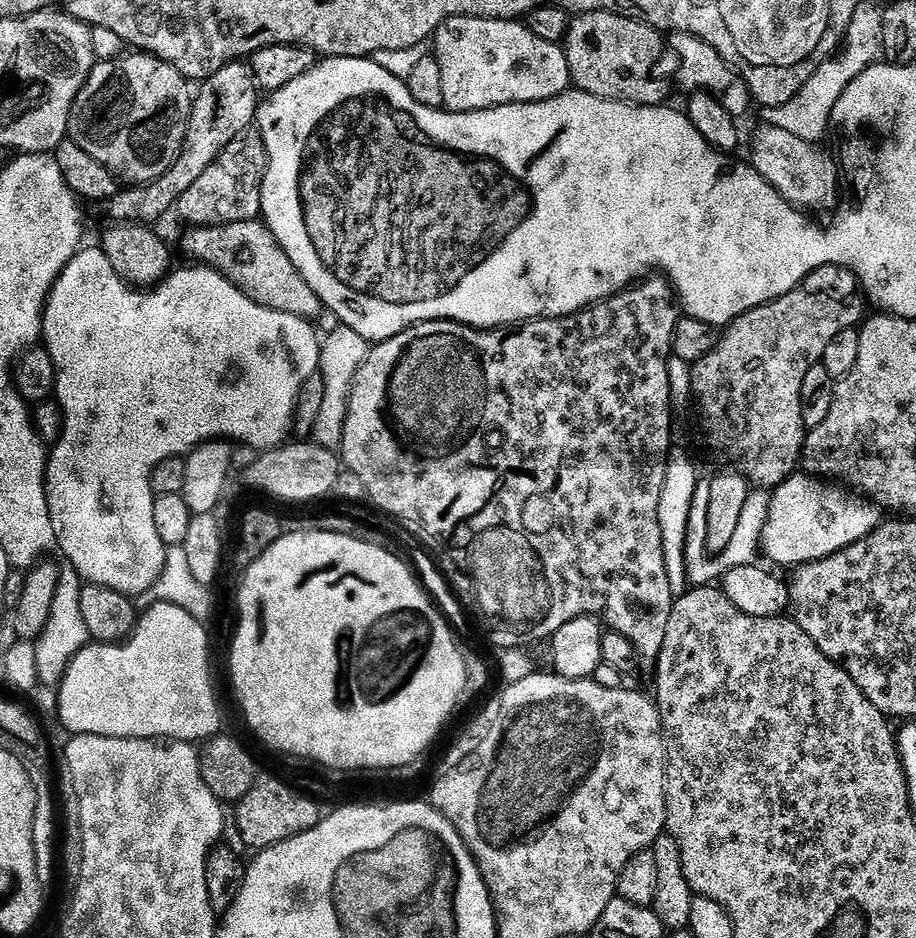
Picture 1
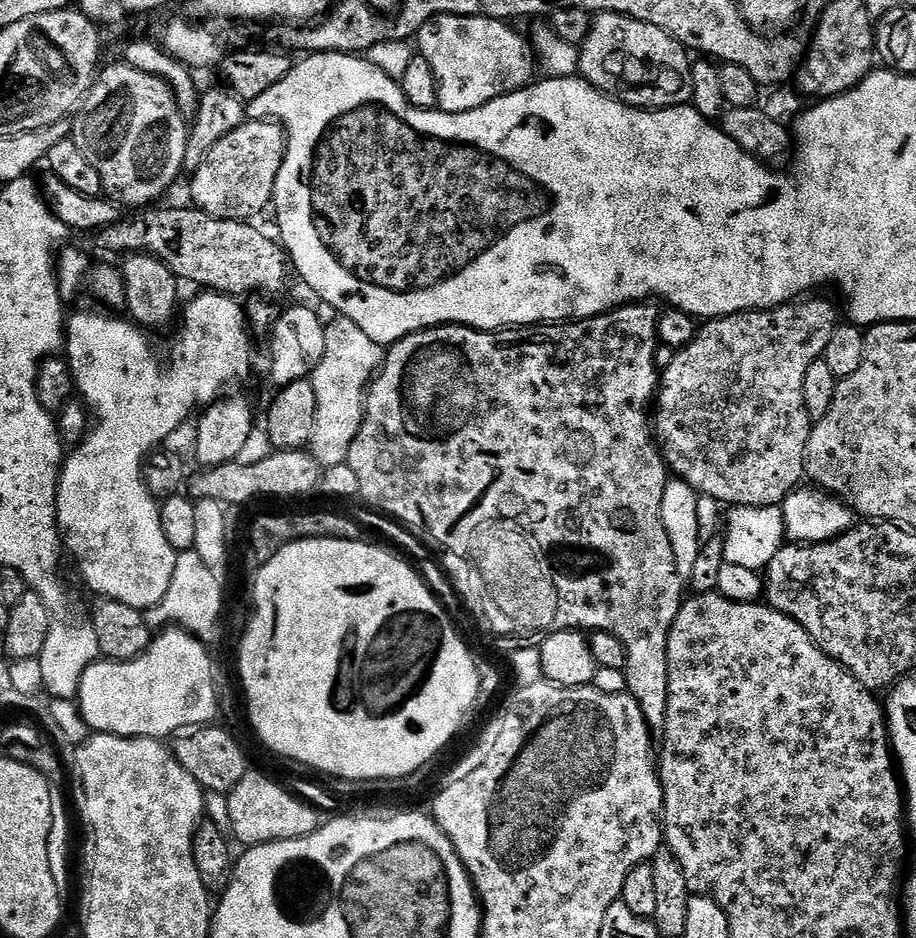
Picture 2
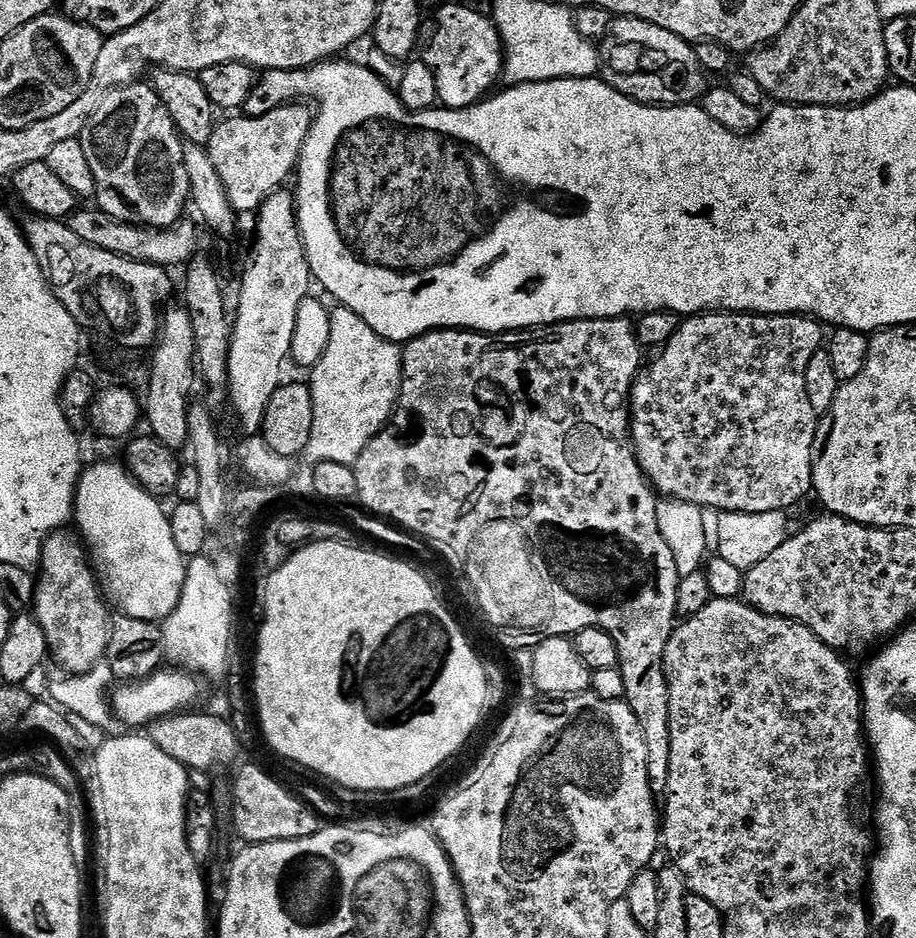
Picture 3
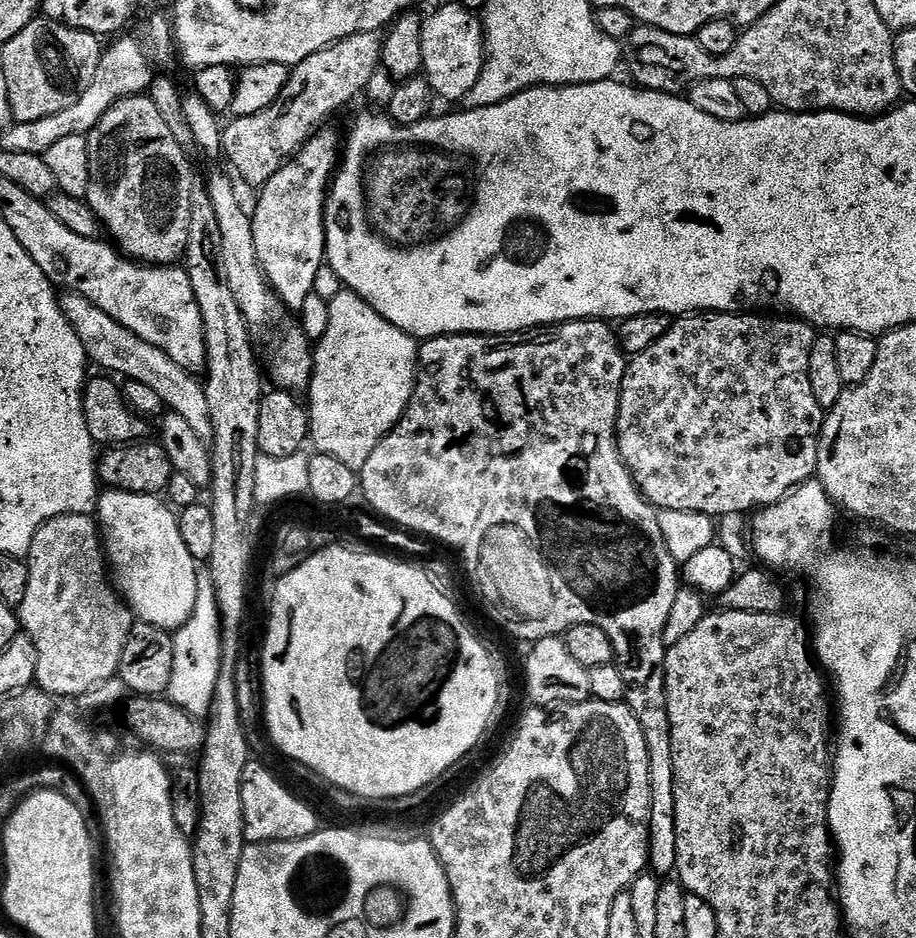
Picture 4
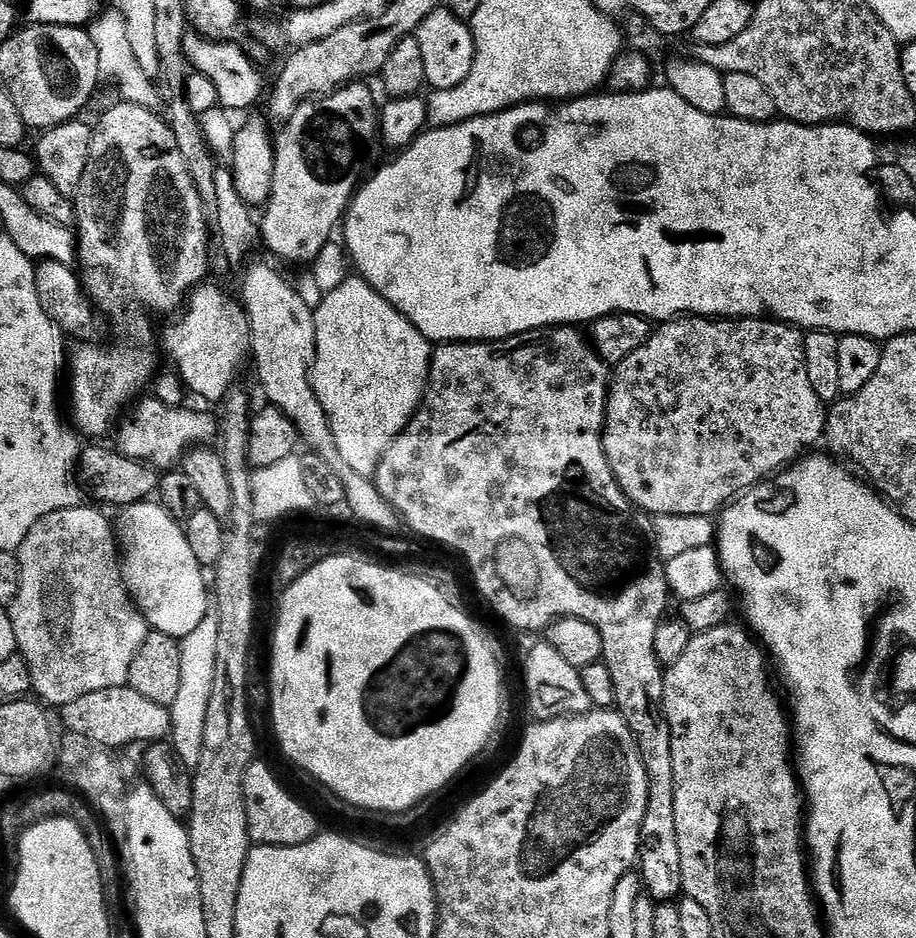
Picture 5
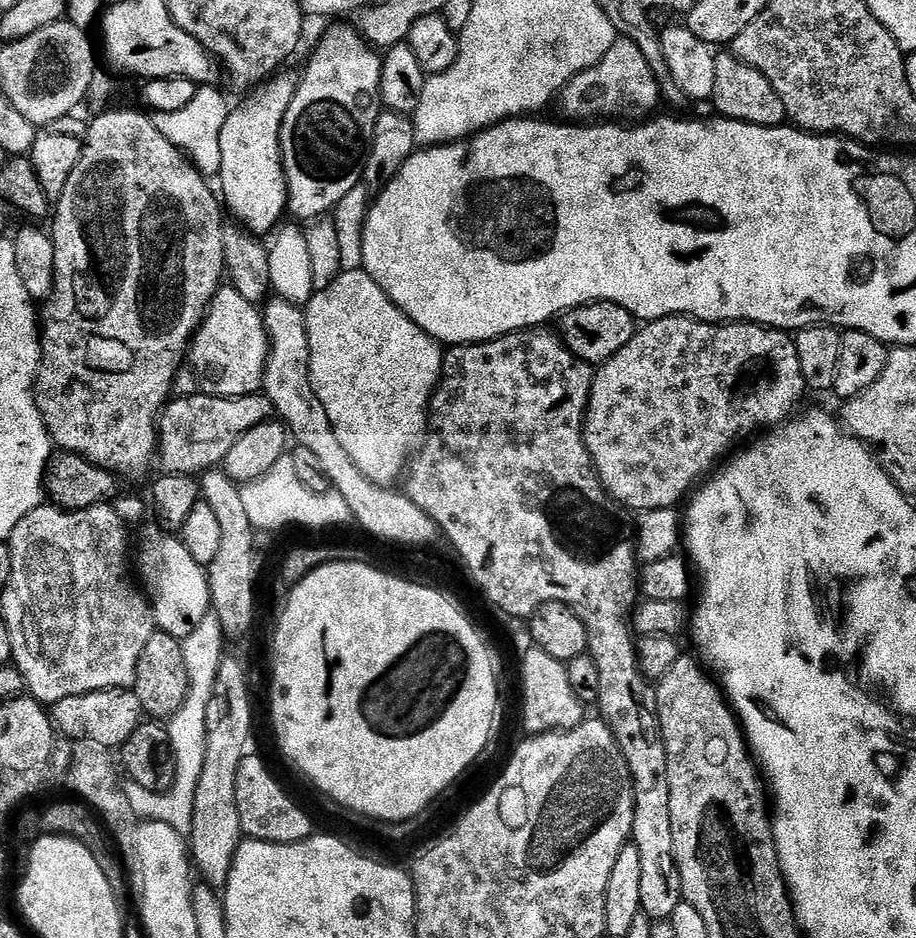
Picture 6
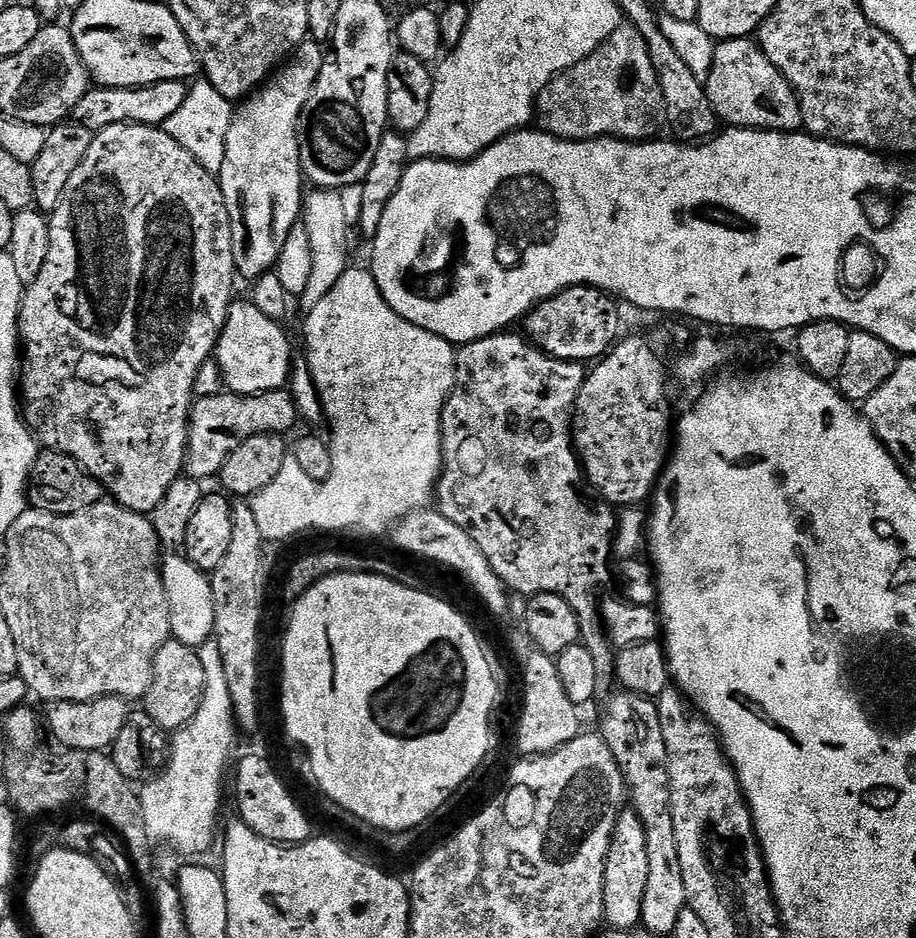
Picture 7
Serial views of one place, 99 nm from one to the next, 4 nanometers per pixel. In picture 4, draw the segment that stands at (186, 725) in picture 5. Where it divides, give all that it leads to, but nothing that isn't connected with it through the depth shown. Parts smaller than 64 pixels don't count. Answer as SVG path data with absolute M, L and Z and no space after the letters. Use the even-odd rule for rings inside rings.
M209 567L197 569L198 588L195 606L183 627L173 635L174 665L166 698L182 710L195 716L204 716L212 709L214 686L217 685L223 656L223 629L220 627L220 612L214 594L212 572Z

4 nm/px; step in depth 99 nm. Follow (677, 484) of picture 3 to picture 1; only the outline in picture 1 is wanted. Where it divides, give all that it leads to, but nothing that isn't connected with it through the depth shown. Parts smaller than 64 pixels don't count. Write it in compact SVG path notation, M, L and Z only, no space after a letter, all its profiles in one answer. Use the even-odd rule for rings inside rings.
M797 290L787 292L782 298L771 300L769 304L763 304L757 308L751 308L746 314L742 314L731 324L727 325L719 333L716 345L706 358L702 358L694 365L692 370L692 386L694 397L696 396L696 408L700 411L700 432L704 435L704 444L716 456L721 456L728 464L740 464L738 472L745 477L749 485L755 486L760 490L774 490L777 486L788 479L797 471L804 454L804 437L806 429L802 422L802 381L806 378L806 370L810 370L816 364L820 363L822 354L826 354L826 346L842 330L847 328L856 328L857 325L865 319L866 304L863 299L860 300L839 300L836 296L827 296L824 292L804 292Z

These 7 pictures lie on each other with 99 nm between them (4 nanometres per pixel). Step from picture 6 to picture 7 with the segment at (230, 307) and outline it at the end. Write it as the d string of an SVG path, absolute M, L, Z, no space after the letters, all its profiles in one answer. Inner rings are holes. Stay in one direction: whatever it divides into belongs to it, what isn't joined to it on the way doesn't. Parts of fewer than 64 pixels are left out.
M250 300L233 301L226 326L216 343L214 360L220 365L225 387L240 396L281 391L294 367L292 344L279 321L268 318Z

